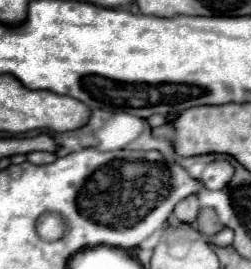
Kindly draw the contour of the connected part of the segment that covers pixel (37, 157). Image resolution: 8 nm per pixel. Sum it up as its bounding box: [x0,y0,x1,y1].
[27,151,57,165]

